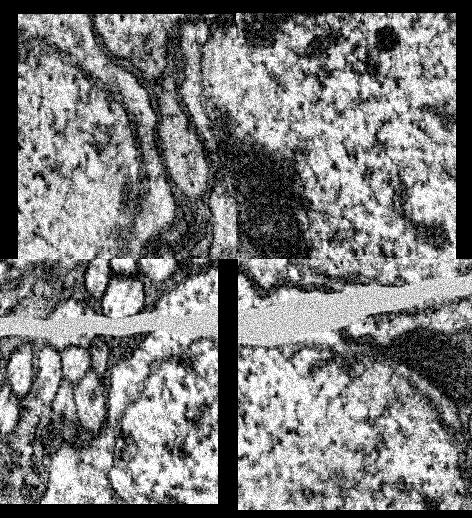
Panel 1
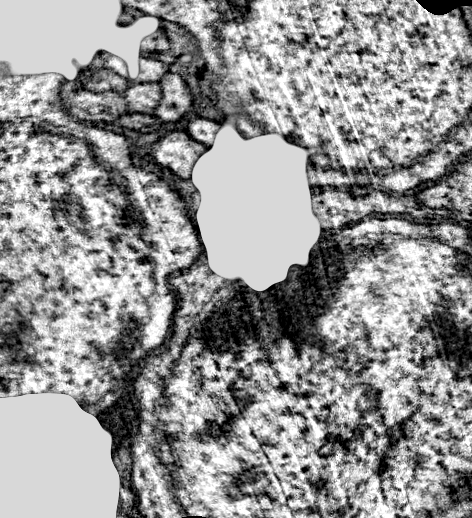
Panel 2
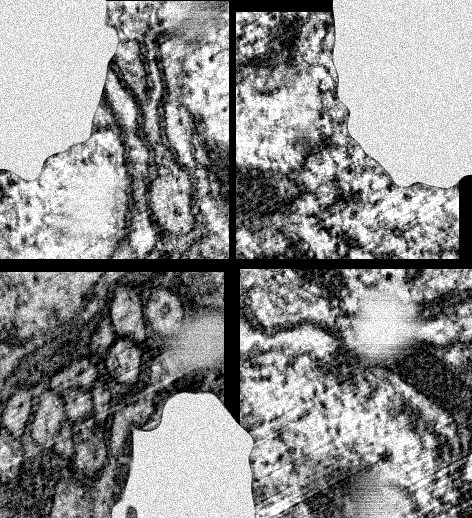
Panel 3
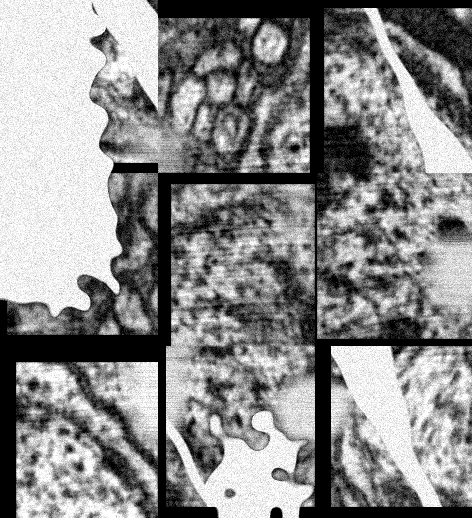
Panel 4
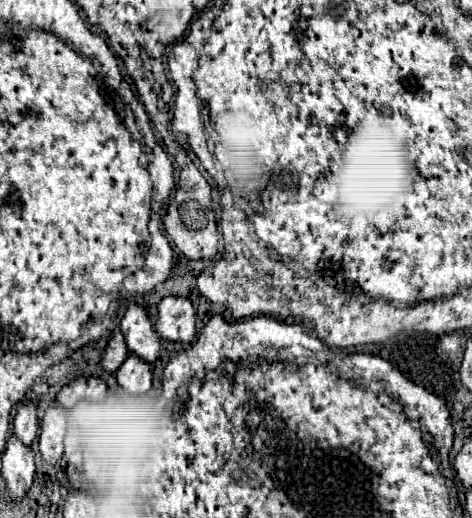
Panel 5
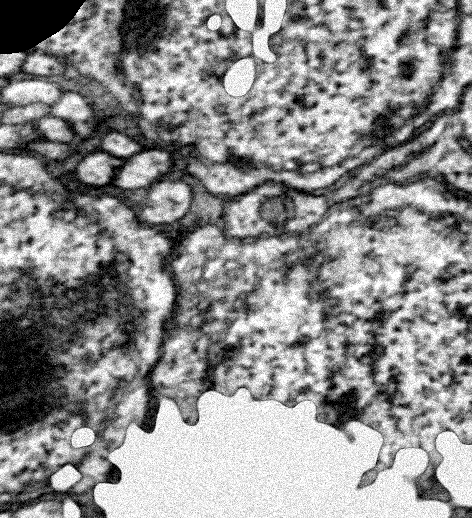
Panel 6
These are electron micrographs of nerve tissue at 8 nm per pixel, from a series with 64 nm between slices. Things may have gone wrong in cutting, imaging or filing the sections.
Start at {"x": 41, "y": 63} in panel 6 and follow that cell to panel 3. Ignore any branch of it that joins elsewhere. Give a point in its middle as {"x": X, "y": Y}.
{"x": 17, "y": 413}

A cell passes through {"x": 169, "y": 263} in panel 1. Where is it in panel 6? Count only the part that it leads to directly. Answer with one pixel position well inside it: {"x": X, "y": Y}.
{"x": 165, "y": 202}

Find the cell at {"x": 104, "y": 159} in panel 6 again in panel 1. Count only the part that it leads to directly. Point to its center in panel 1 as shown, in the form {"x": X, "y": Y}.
{"x": 125, "y": 298}

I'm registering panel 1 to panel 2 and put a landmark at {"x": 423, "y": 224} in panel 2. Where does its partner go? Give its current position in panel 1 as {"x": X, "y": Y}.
{"x": 188, "y": 74}

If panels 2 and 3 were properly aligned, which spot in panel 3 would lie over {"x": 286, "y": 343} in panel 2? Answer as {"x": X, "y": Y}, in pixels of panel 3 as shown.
{"x": 300, "y": 202}

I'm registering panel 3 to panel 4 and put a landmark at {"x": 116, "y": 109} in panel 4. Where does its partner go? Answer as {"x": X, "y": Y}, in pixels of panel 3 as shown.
{"x": 288, "y": 290}

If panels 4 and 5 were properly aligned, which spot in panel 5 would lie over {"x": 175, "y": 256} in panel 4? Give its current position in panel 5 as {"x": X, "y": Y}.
{"x": 183, "y": 404}

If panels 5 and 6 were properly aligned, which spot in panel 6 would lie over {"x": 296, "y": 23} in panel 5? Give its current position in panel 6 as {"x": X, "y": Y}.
{"x": 467, "y": 304}

